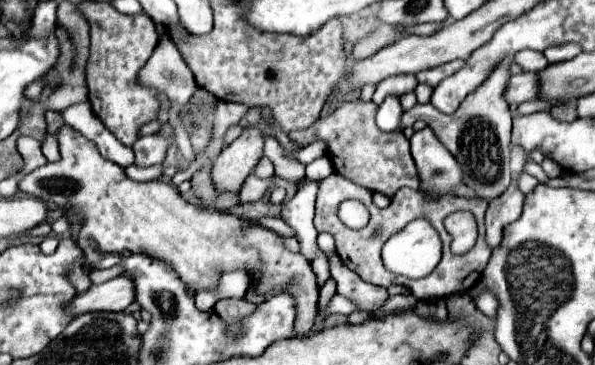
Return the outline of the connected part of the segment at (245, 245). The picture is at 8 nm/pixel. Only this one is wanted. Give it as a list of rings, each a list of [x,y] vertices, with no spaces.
[[[72,127],[60,129],[58,143],[60,143],[62,159],[56,163],[48,163],[44,167],[38,167],[32,173],[28,173],[18,183],[18,189],[22,193],[34,195],[34,197],[38,197],[46,203],[54,203],[58,207],[70,205],[70,209],[74,209],[86,221],[86,229],[82,231],[82,235],[88,239],[94,239],[98,249],[104,253],[130,251],[130,253],[148,253],[148,255],[166,259],[178,271],[180,279],[188,285],[188,289],[194,293],[200,289],[214,287],[218,283],[222,271],[246,267],[256,279],[256,285],[252,289],[256,289],[258,293],[274,293],[274,291],[288,289],[298,303],[298,319],[294,323],[298,335],[310,331],[310,327],[314,325],[314,315],[316,315],[316,305],[318,305],[316,275],[314,275],[310,263],[300,253],[292,255],[284,247],[280,235],[276,235],[264,227],[258,227],[258,225],[246,225],[246,221],[242,221],[240,217],[236,217],[232,213],[220,213],[220,211],[204,209],[200,205],[190,205],[168,183],[162,183],[162,181],[138,183],[138,181],[128,179],[120,165],[106,161],[100,155],[98,147],[92,141],[88,141],[82,133],[74,131]]]

